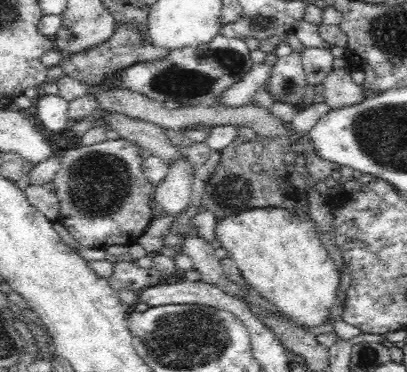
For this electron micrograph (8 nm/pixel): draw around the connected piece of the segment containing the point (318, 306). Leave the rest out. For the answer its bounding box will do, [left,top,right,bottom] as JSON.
[215,207,341,328]

